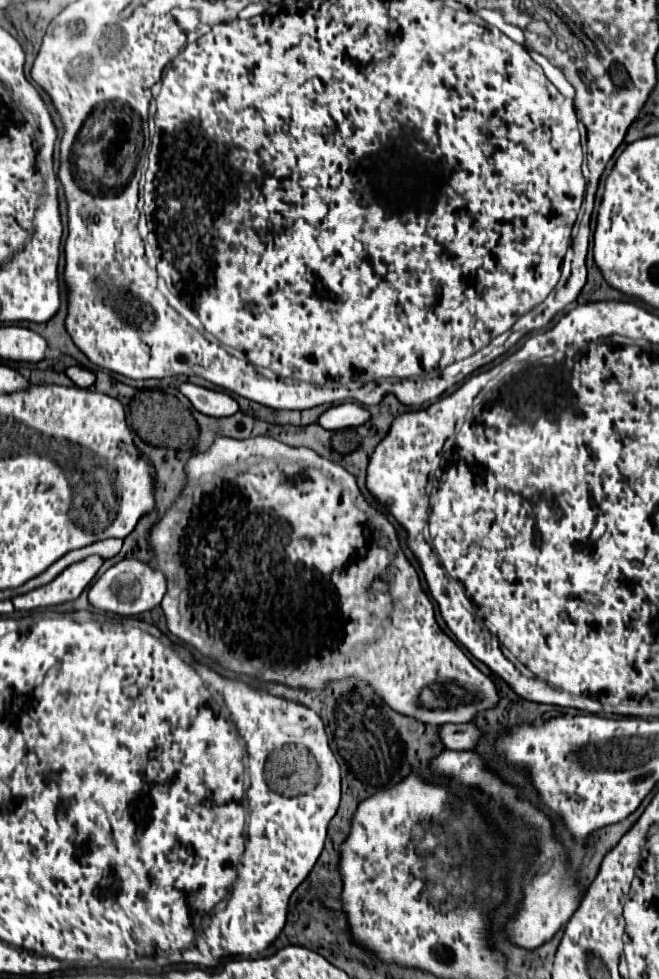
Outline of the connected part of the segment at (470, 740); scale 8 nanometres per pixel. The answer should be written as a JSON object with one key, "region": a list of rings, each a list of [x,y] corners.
{"region":[[[475,723],[463,725],[443,725],[441,727],[441,741],[447,749],[475,749],[481,739],[481,729]]]}

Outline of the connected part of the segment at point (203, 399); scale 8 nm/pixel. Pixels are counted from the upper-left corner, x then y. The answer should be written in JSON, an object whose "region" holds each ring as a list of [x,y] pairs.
{"region":[[[193,383],[179,385],[179,391],[193,403],[193,407],[209,417],[231,417],[239,411],[237,401],[223,393],[223,391],[211,391]]]}

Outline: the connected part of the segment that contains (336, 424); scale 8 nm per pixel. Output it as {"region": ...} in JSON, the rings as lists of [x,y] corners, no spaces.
{"region":[[[341,403],[337,407],[327,409],[319,417],[319,425],[325,429],[347,429],[347,427],[359,427],[371,419],[371,413],[357,405],[357,403]]]}

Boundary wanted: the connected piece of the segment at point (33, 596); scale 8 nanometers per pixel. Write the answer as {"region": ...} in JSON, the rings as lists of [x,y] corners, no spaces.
{"region":[[[91,555],[83,561],[69,565],[51,583],[33,589],[25,595],[17,595],[11,601],[17,611],[31,611],[37,607],[51,607],[51,605],[61,605],[65,601],[73,601],[91,583],[91,579],[97,575],[101,565],[103,565],[103,557]]]}

